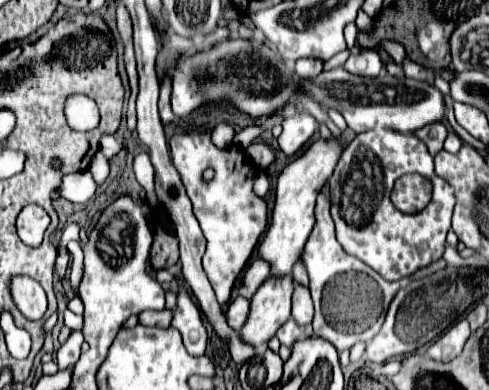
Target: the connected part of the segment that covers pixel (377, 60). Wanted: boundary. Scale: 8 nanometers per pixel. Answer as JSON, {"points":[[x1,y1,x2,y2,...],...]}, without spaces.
{"points":[[362,50,360,54,350,56,342,68,356,76,378,76,382,70,382,58,376,50]]}

